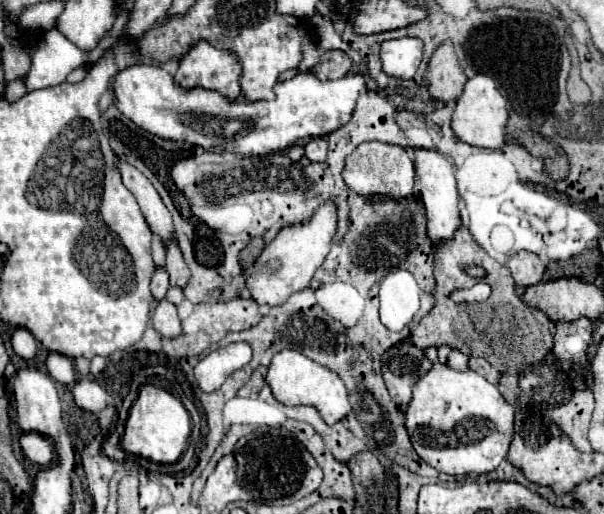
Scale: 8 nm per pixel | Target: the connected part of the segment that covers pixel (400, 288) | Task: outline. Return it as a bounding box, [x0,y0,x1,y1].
[379,270,424,331]

